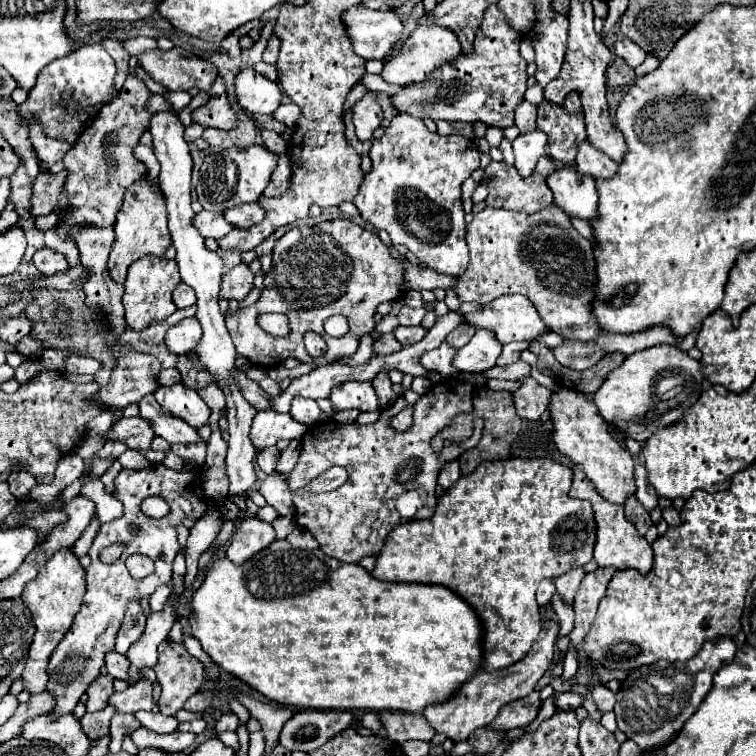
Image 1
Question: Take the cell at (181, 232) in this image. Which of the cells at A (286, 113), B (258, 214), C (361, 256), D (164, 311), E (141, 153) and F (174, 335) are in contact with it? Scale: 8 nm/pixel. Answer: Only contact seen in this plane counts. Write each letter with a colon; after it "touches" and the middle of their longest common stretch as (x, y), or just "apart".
A: apart
B: apart
C: touches (229, 335)
D: touches (178, 269)
E: touches (157, 158)
F: touches (202, 332)

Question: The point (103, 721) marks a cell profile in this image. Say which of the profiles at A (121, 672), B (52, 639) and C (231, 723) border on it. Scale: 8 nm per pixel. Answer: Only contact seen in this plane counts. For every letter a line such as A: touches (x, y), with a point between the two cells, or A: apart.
A: apart
B: apart
C: apart

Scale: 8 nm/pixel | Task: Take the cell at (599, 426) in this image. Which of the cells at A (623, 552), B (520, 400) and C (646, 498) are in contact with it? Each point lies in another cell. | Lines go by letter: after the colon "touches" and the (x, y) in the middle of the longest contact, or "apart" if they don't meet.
A: touches (595, 486)
B: touches (550, 400)
C: touches (634, 478)

